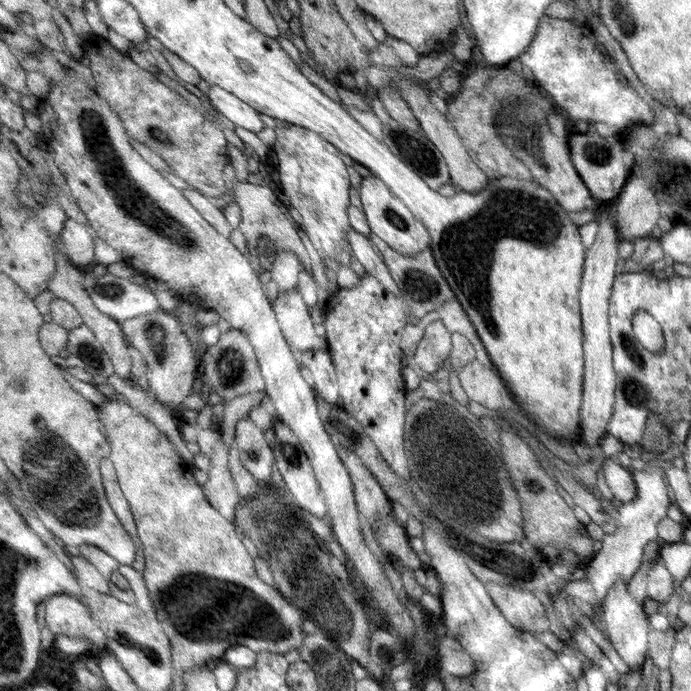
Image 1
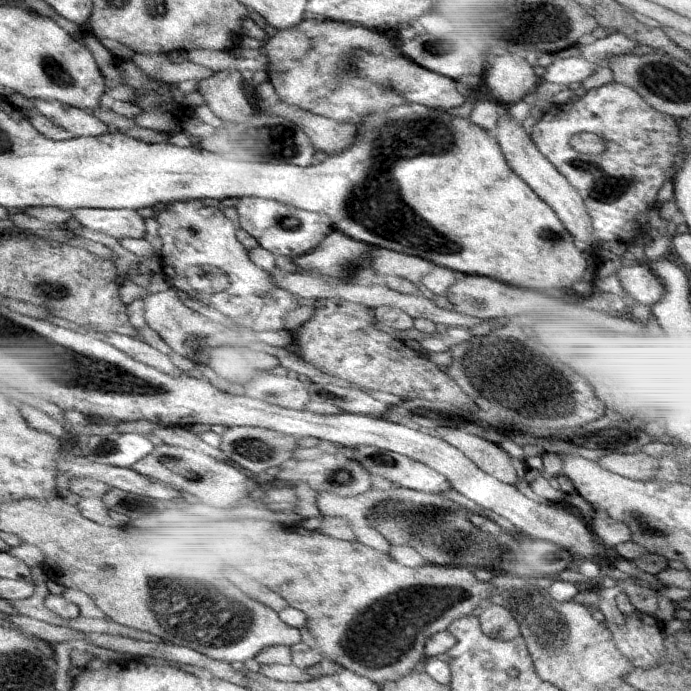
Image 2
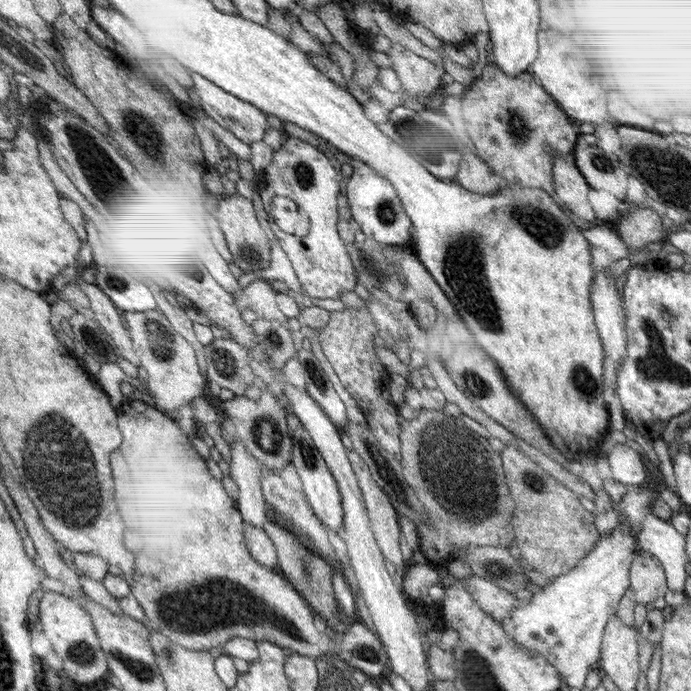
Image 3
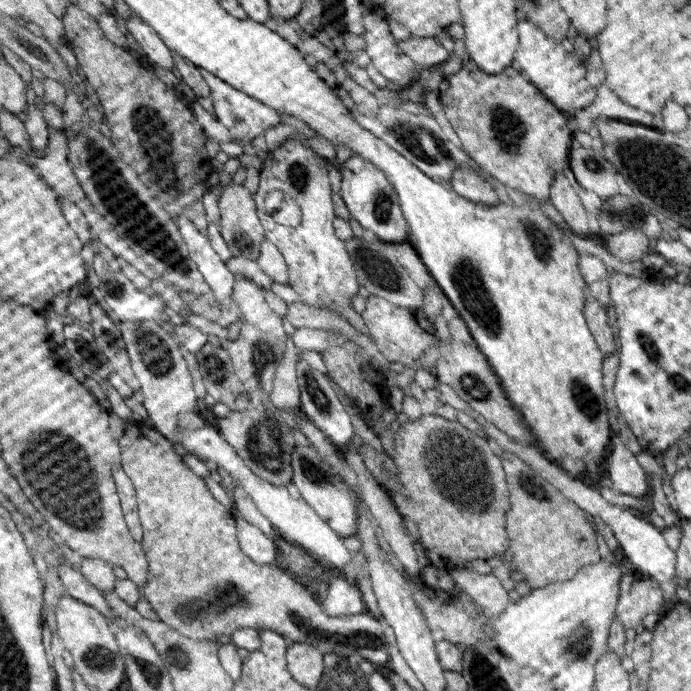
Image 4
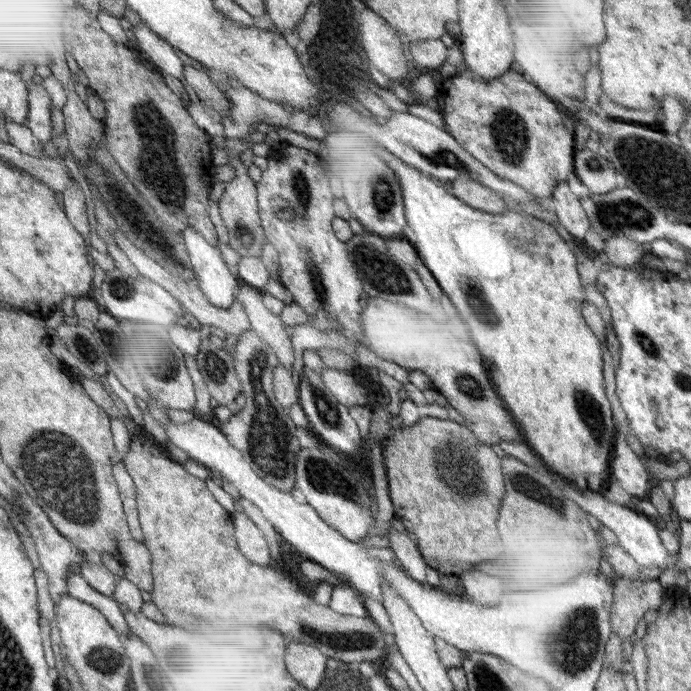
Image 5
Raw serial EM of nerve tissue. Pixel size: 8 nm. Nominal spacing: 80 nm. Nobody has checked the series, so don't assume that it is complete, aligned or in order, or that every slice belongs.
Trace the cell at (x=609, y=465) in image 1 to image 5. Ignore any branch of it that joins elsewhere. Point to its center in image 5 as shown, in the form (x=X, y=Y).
(x=627, y=469)

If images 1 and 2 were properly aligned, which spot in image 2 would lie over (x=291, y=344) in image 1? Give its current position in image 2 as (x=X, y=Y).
(x=289, y=402)

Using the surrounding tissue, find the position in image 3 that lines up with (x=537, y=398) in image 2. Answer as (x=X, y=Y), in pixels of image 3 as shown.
(x=462, y=500)

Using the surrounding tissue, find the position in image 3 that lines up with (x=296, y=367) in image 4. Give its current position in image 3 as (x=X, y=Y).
(x=302, y=361)

